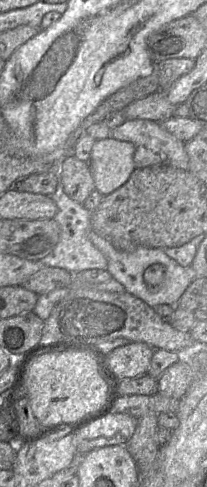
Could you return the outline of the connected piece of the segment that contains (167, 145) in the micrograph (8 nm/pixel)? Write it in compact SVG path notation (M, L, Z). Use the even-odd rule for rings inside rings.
M127 119L111 131L111 137L134 145L136 168L154 165L188 170L189 157L185 142L166 131L159 122Z

